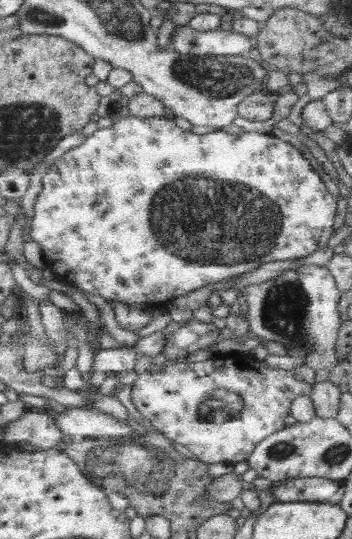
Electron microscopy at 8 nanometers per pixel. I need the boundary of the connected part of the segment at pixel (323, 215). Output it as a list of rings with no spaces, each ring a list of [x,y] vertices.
[[[129,114],[116,121],[112,127],[96,130],[82,145],[64,153],[42,181],[43,190],[36,200],[33,217],[26,217],[24,207],[21,206],[16,214],[17,223],[24,228],[30,220],[30,240],[42,248],[42,257],[52,275],[62,275],[69,284],[82,292],[98,294],[109,303],[145,303],[152,307],[154,303],[163,303],[170,298],[186,295],[210,283],[248,273],[266,262],[298,261],[299,258],[326,247],[332,237],[332,223],[336,223],[336,197],[328,191],[322,177],[314,171],[314,165],[294,145],[271,133],[254,132],[254,129],[240,134],[216,130],[197,135],[190,130],[181,129],[174,124],[173,117],[167,116],[141,118]]]

